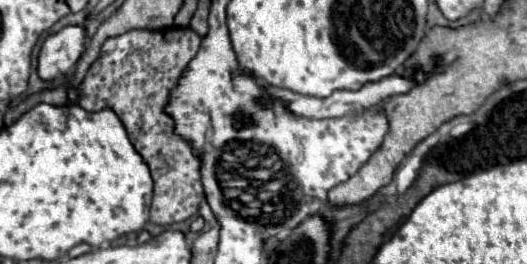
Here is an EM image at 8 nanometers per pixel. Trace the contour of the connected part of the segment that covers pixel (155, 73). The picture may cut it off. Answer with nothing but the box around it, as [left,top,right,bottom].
[78,27,204,225]

